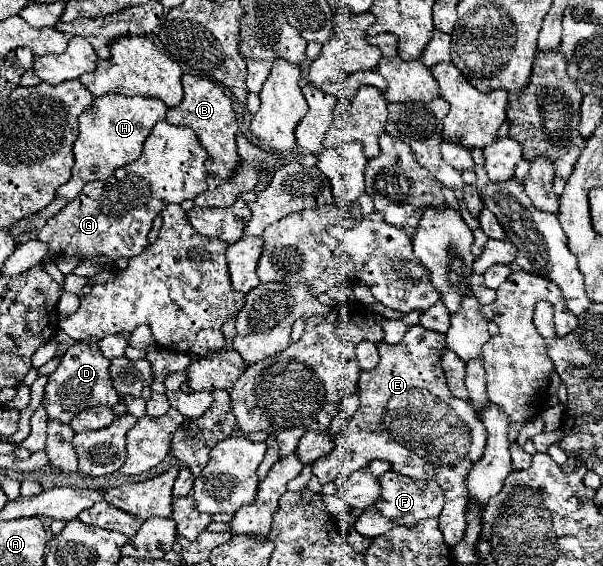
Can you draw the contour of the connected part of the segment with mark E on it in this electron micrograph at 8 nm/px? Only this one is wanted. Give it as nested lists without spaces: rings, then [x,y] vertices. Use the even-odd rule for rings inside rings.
[[[413,325],[397,345],[389,345],[383,341],[377,345],[379,365],[371,371],[361,371],[359,377],[359,409],[349,417],[343,431],[335,437],[333,451],[313,463],[307,489],[321,493],[325,483],[349,477],[353,471],[363,469],[373,459],[387,459],[393,465],[393,471],[401,475],[407,475],[411,479],[433,479],[439,483],[445,495],[445,507],[439,515],[439,529],[445,537],[445,543],[453,547],[465,535],[465,511],[469,503],[465,477],[475,461],[479,461],[479,457],[483,455],[487,431],[473,405],[451,395],[439,359],[443,347],[445,337],[441,333],[423,329],[421,325]]]

